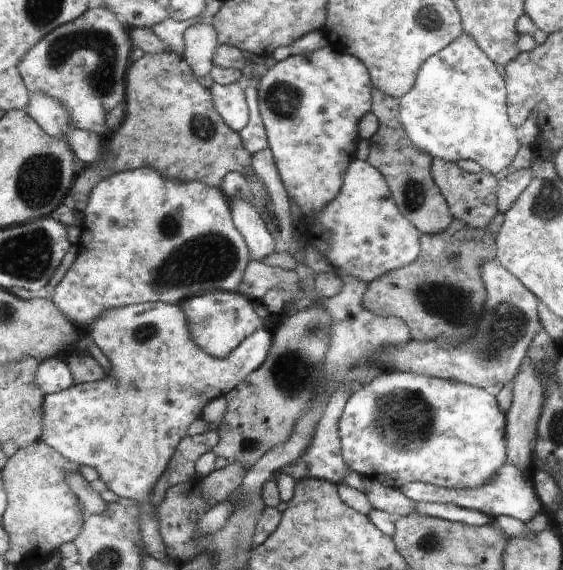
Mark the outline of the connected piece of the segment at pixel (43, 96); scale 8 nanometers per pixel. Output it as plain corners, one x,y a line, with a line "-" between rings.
44,91
32,93
28,112
46,128
50,136
68,144
76,125
72,122
71,110
54,95

